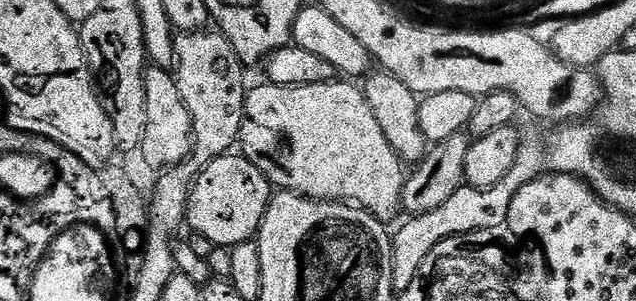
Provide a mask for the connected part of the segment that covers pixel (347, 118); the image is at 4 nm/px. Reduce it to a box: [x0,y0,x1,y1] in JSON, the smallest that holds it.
[239,79,407,223]

